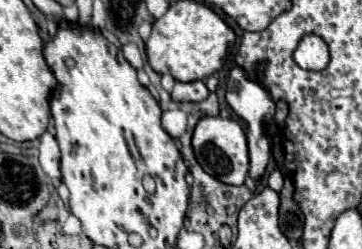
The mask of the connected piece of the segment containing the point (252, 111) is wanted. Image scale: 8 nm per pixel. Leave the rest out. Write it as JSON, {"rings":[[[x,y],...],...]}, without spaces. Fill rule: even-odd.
{"rings":[[[240,67],[230,71],[228,87],[226,87],[226,99],[228,99],[230,107],[234,109],[234,113],[240,115],[248,125],[246,137],[248,137],[248,149],[250,149],[250,177],[254,179],[254,183],[260,183],[260,179],[266,171],[268,159],[270,159],[270,143],[266,137],[266,125],[274,119],[276,103],[272,101],[270,93],[262,87],[262,83],[258,79],[248,79],[248,75]]]}

